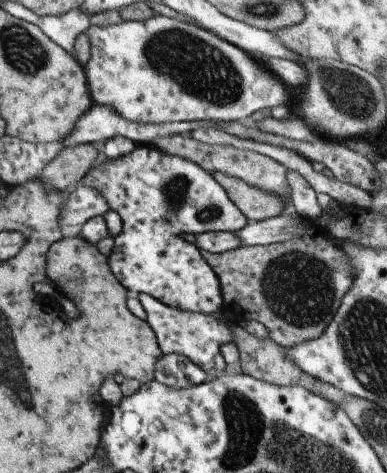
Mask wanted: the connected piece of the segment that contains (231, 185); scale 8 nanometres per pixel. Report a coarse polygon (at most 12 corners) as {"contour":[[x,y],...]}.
{"contour":[[222,173],[211,176],[246,220],[279,214],[278,201]]}

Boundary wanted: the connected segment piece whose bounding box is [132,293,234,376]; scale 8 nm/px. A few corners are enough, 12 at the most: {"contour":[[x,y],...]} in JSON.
{"contour":[[149,296],[143,307],[161,355],[179,354],[221,374],[229,322],[170,308]]}

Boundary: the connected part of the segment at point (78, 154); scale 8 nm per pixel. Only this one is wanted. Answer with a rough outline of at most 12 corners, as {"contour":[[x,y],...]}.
{"contour":[[93,143],[63,147],[41,170],[41,182],[70,191],[97,158]]}

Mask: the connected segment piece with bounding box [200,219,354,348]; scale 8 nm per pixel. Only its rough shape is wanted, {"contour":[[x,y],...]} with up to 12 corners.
{"contour":[[317,221],[200,256],[222,310],[279,347],[318,338],[354,268]]}

